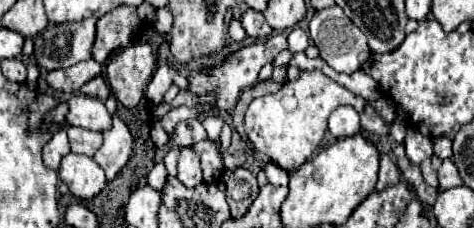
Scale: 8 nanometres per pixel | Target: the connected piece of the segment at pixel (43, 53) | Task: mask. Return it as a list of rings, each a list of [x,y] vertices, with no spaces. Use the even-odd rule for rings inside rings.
[[[83,19],[47,27],[35,37],[33,59],[39,67],[53,71],[73,67],[91,59],[91,49],[97,33],[97,19]]]

